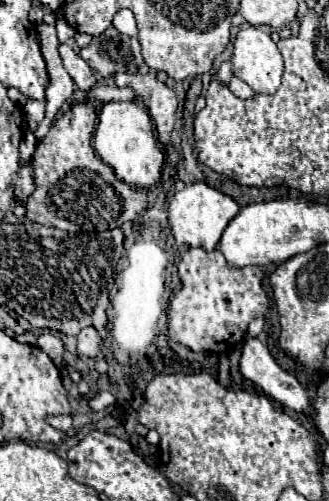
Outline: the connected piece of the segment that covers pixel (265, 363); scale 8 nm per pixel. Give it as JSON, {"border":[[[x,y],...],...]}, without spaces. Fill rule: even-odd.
{"border":[[[245,338],[241,354],[241,374],[253,384],[261,386],[263,392],[279,406],[291,408],[295,412],[305,412],[309,408],[309,394],[297,382],[297,378],[279,368],[271,352],[257,338]]]}

